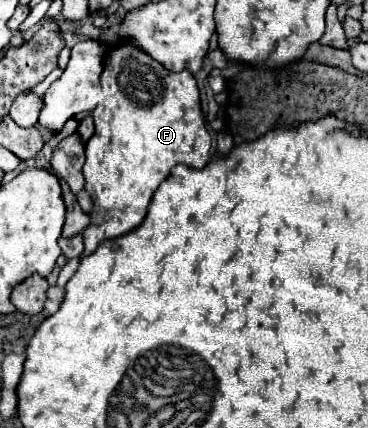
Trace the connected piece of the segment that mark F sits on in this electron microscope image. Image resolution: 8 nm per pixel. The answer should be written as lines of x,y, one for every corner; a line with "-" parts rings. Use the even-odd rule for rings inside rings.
122,45
122,47
116,47
112,51
108,51
106,55
106,63
104,63
104,73
102,73
102,103
96,105
96,109
92,111
92,117
94,117
94,123
96,123
96,133
88,139
86,143
86,163
84,163
84,179
86,179
86,191
90,193
92,197
92,211
88,213
90,215
90,225
88,229
84,229
84,255
90,255
92,251
96,251
96,247
106,241
106,239
114,239
114,237
122,237
126,233
130,233
132,229
136,229
144,217
146,217
146,211
148,211
148,205
152,201
152,195
154,191
160,187
160,183
170,175
172,167
176,165
188,165
188,167
194,167
194,169
202,169
208,165
210,161
210,133
206,131
206,125
204,125
204,115
202,115
202,109
200,109
200,93
198,93
198,87
196,87
196,79
192,77
192,73
188,71
180,71
180,73
172,73
168,69
164,69
158,61
152,61
144,51
136,49
134,45

